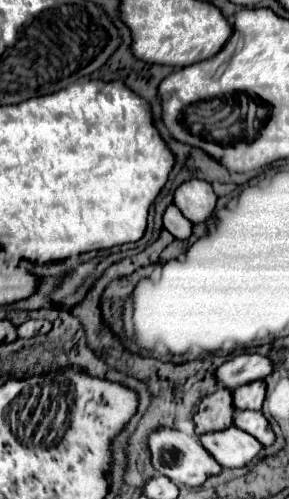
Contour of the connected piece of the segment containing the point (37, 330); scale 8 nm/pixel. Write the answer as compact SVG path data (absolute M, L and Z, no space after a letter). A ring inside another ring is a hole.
M28 320L16 328L18 338L32 338L38 334L48 334L52 324L48 320Z

